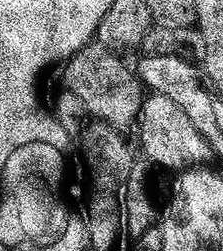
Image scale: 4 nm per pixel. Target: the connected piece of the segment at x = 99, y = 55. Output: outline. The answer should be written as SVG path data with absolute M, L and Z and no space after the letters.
M89 42L77 54L66 61L63 72L63 85L66 91L77 94L85 102L88 117L103 121L118 130L126 130L139 118L139 110L145 99L145 89L139 83L134 71L127 69L122 55L110 52L103 44Z

